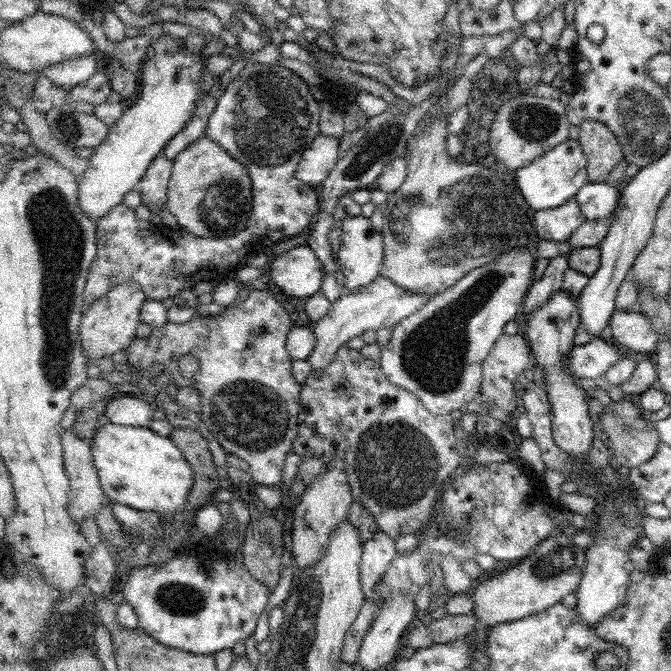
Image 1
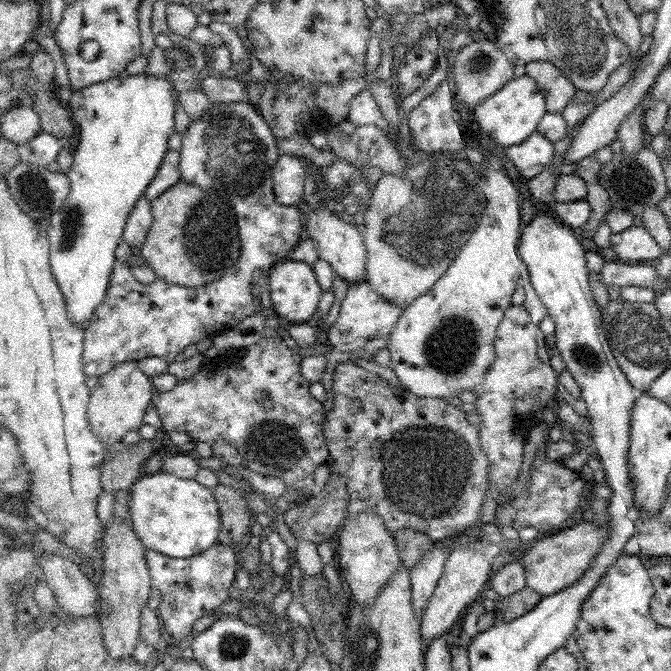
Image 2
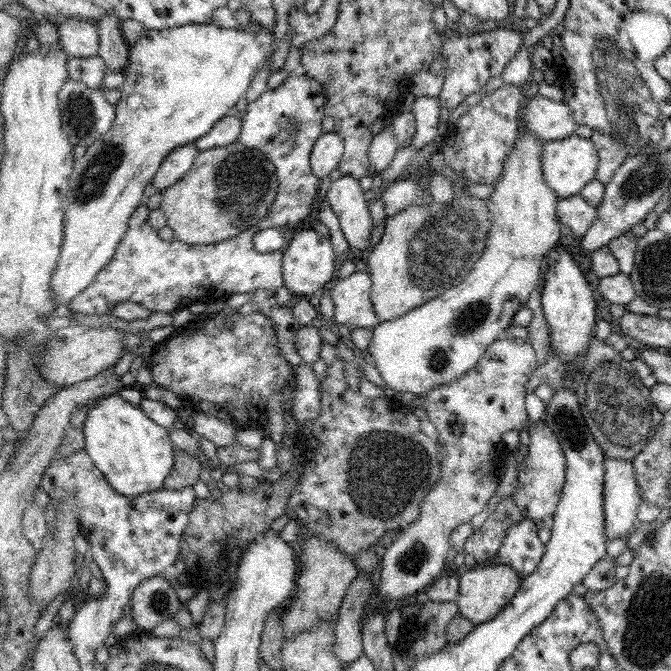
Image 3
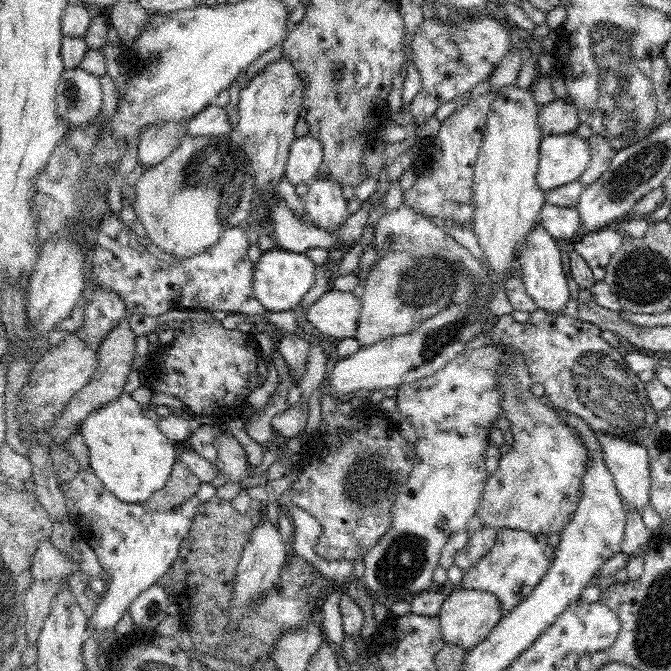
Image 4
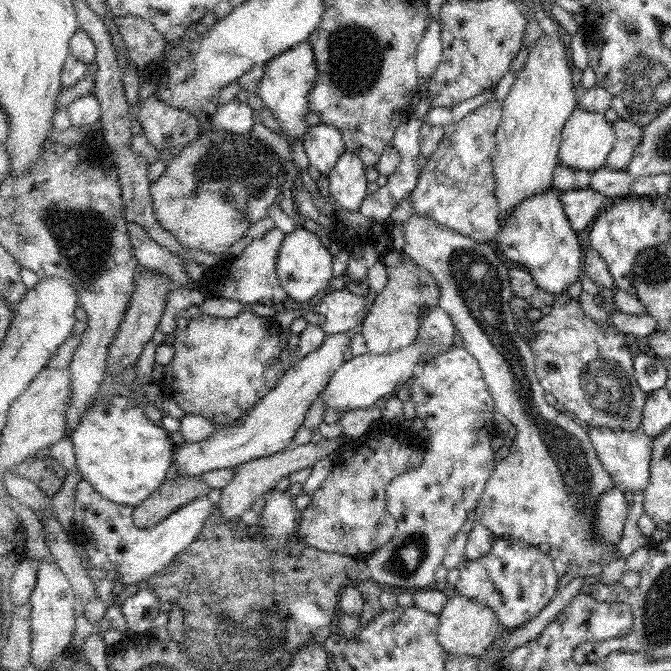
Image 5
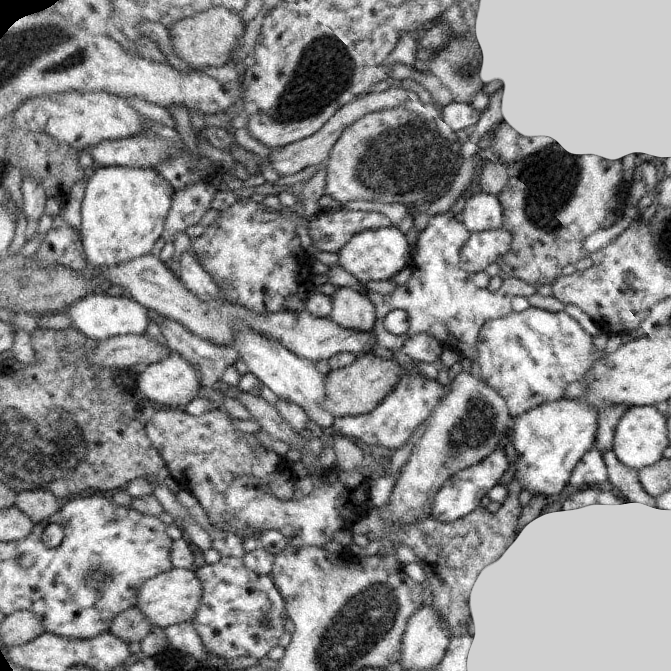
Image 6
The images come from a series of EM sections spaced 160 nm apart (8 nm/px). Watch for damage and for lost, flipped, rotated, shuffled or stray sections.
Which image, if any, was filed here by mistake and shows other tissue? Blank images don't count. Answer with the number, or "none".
none

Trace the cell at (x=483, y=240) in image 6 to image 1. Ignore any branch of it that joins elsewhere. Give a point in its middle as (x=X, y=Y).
(x=361, y=256)

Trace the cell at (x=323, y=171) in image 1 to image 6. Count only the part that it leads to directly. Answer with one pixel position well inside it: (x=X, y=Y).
(x=481, y=213)

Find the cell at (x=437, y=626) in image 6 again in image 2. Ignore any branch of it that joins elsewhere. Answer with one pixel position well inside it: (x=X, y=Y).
(x=657, y=433)

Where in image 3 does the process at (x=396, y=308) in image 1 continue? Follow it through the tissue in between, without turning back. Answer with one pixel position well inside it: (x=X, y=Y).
(x=353, y=297)

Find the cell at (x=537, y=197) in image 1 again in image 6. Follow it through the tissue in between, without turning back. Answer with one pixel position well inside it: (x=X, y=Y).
(x=641, y=437)

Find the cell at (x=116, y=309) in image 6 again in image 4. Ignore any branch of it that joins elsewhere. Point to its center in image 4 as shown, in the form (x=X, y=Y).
(x=138, y=548)

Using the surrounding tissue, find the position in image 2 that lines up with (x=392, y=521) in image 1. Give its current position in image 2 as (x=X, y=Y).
(x=437, y=517)

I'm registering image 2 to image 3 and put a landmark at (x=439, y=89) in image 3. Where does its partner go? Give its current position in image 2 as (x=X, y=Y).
(x=384, y=95)

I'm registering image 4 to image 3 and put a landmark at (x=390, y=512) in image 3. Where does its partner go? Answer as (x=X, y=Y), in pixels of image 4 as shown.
(x=374, y=522)

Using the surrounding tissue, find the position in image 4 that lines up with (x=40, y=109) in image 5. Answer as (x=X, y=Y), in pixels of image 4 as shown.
(x=40, y=81)

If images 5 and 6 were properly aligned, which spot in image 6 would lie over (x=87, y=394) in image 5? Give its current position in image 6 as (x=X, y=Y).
(x=157, y=158)

